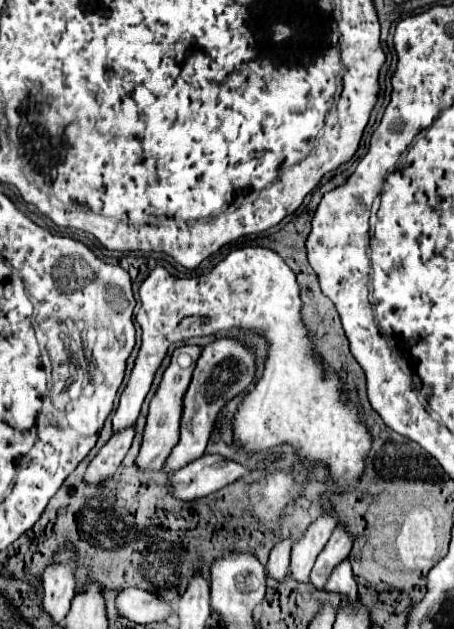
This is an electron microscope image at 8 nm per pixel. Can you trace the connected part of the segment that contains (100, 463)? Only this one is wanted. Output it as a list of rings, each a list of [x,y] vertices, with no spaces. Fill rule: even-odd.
[[[135,425],[125,427],[123,431],[115,431],[113,437],[101,447],[97,457],[91,461],[91,465],[85,473],[85,479],[89,483],[99,483],[99,481],[111,477],[117,471],[119,463],[123,461],[125,453],[129,451],[133,437],[135,437]]]

